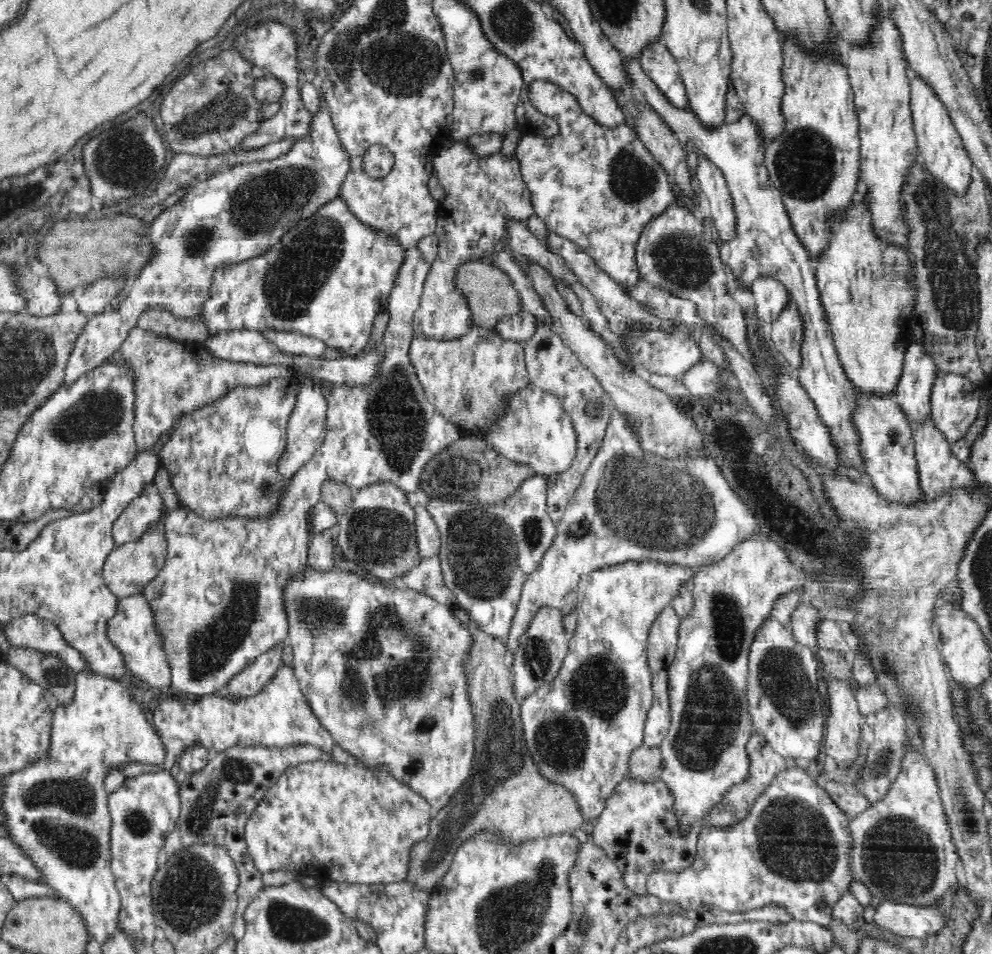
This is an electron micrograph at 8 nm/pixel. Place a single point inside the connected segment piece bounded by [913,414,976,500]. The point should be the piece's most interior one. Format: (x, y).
(938, 470)

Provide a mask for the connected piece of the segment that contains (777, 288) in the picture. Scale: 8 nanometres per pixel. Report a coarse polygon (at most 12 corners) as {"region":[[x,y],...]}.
{"region":[[770,275],[750,288],[760,321],[773,323],[788,290]]}

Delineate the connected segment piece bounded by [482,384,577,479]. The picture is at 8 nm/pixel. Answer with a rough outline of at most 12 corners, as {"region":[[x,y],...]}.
{"region":[[531,384],[482,436],[549,479],[577,434],[558,397]]}

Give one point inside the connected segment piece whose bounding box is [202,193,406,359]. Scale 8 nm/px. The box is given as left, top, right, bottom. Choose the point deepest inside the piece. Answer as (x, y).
(328, 277)

